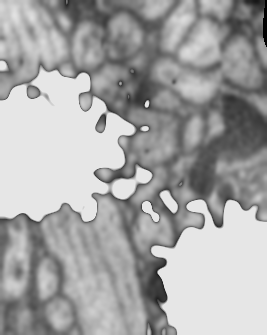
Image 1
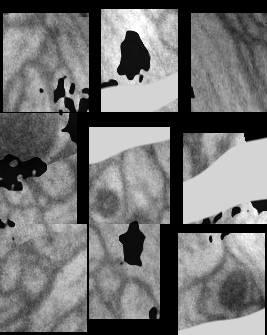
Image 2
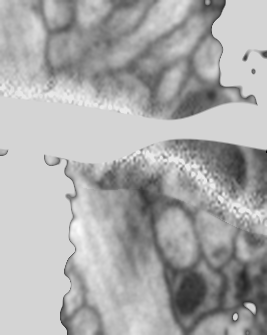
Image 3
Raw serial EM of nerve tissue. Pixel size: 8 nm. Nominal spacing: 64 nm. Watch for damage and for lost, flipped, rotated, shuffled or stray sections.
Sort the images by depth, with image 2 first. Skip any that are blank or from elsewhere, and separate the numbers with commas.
2, 3, 1

